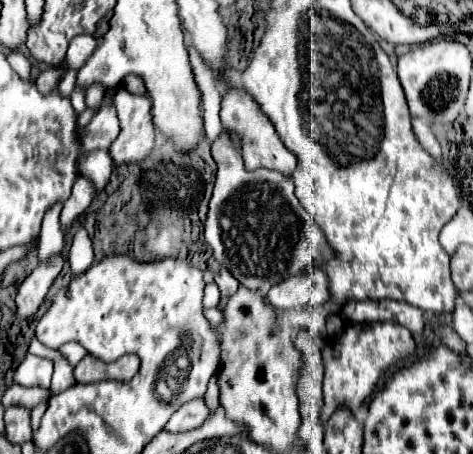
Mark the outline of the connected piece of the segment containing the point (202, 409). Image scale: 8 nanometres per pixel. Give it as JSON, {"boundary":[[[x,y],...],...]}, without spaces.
{"boundary":[[[196,398],[196,400],[190,400],[186,402],[184,406],[180,406],[170,422],[166,424],[166,430],[172,430],[172,432],[184,432],[184,430],[192,430],[192,428],[198,428],[206,416],[208,416],[208,406],[204,402],[204,398]]]}

